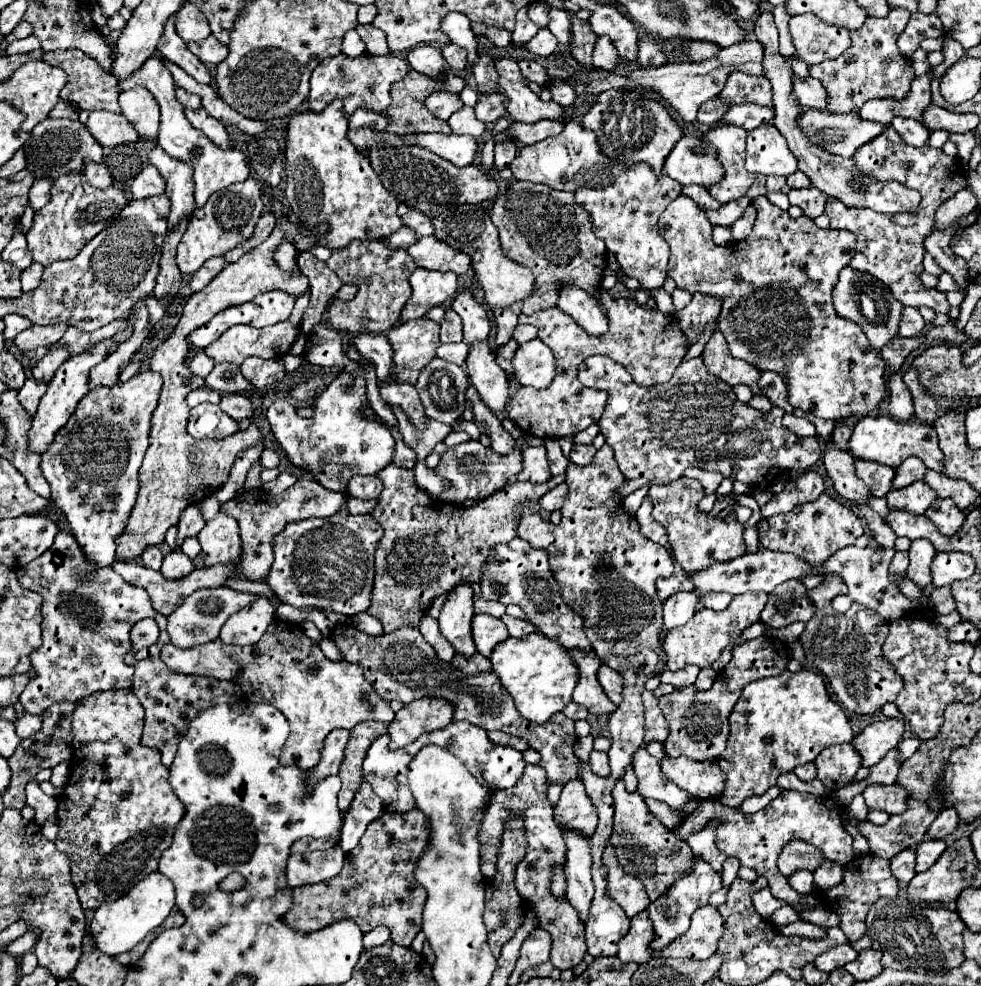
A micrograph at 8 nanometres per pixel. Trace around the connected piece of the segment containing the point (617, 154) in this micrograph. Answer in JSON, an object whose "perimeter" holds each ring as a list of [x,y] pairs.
{"perimeter":[[[609,89],[597,97],[597,103],[587,111],[581,125],[593,129],[601,151],[621,163],[645,161],[653,167],[655,173],[663,171],[665,157],[673,145],[685,135],[681,125],[669,115],[665,103],[657,99],[643,97],[639,89]]]}

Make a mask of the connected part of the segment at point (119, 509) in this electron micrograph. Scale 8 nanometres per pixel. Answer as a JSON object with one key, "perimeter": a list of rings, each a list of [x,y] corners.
{"perimeter":[[[143,371],[129,379],[127,383],[117,383],[115,387],[99,387],[87,393],[67,425],[55,435],[55,441],[43,455],[41,471],[51,485],[51,501],[65,513],[71,531],[81,545],[85,557],[95,563],[95,569],[109,567],[115,561],[117,537],[125,531],[129,513],[135,505],[139,481],[137,471],[141,467],[143,455],[149,447],[149,429],[151,429],[151,407],[155,409],[161,393],[161,375],[153,371]]]}

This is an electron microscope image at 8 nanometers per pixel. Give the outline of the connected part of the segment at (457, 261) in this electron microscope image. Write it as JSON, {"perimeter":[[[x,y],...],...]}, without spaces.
{"perimeter":[[[421,237],[417,243],[413,243],[407,253],[415,259],[415,263],[423,269],[433,271],[453,271],[457,275],[467,273],[471,267],[469,255],[453,249],[445,241],[437,237]]]}

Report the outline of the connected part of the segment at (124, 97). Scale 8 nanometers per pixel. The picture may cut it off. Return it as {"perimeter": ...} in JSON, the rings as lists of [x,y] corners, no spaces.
{"perimeter":[[[135,87],[131,91],[123,91],[119,95],[119,105],[123,115],[133,123],[137,133],[147,139],[157,137],[159,129],[159,105],[155,97],[145,87]]]}

